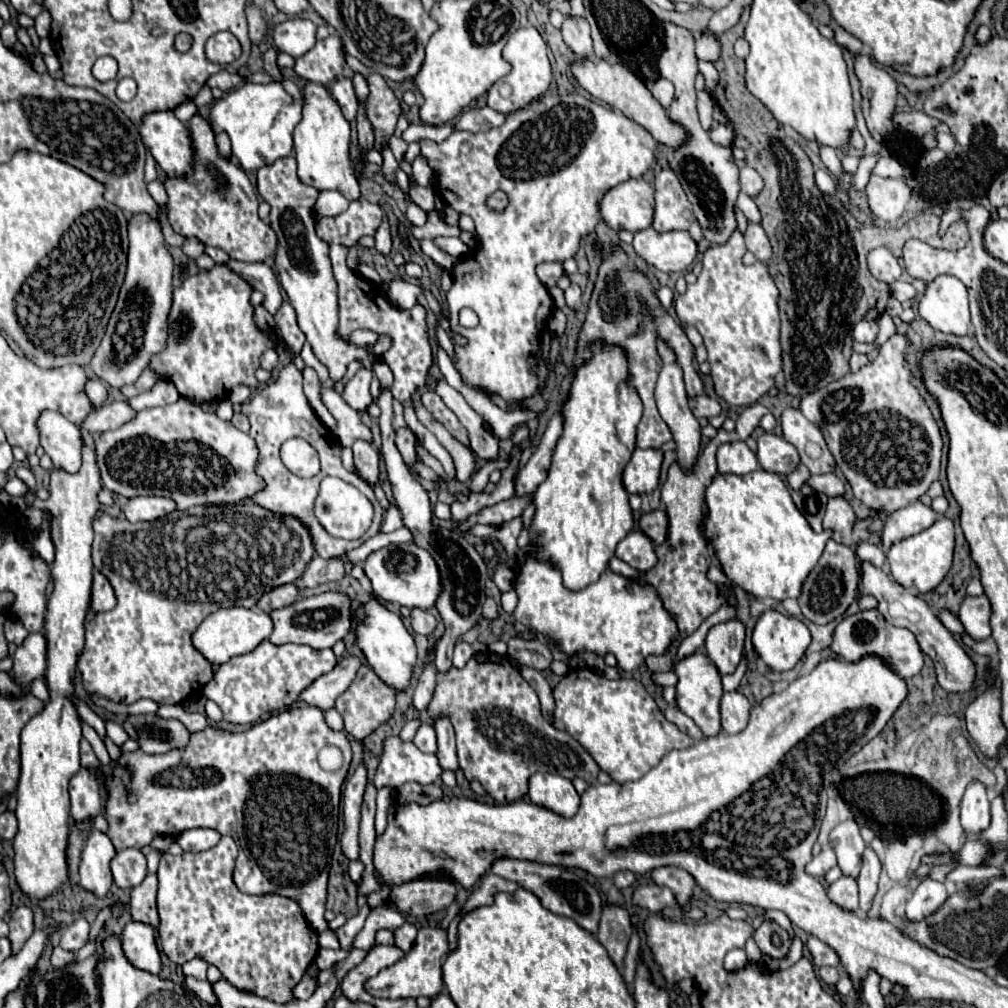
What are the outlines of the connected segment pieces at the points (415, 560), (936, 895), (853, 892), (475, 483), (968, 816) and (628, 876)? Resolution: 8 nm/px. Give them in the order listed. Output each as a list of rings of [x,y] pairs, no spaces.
[[[399,543],[391,547],[383,547],[379,551],[373,551],[365,563],[363,571],[367,579],[371,581],[373,593],[385,601],[403,605],[403,607],[419,607],[429,609],[435,605],[439,593],[441,593],[441,577],[435,561],[431,555],[417,547],[415,543]]]
[[[925,879],[909,897],[905,907],[905,919],[917,923],[929,915],[933,915],[947,899],[945,885],[933,879]]]
[[[841,877],[827,889],[829,899],[845,909],[845,911],[857,911],[859,909],[859,893],[857,893],[857,881],[851,877]]]
[[[501,459],[489,461],[485,467],[481,467],[481,469],[471,477],[471,489],[473,489],[475,493],[483,492],[485,485],[489,483],[489,473],[491,473],[493,469],[503,469],[503,467],[505,467],[505,461],[501,461]]]
[[[971,781],[961,801],[961,825],[967,833],[981,833],[991,823],[987,787],[981,781]]]
[[[619,871],[613,875],[613,881],[619,889],[625,889],[625,887],[631,887],[633,881],[635,881],[635,875],[631,871]]]

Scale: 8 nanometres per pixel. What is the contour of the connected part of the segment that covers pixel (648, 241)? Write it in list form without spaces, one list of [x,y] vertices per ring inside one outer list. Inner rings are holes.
[[[653,227],[635,233],[637,255],[659,271],[685,271],[697,257],[697,245],[687,231],[657,233]]]

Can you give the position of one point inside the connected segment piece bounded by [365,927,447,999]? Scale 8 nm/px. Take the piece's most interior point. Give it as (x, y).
(418, 974)

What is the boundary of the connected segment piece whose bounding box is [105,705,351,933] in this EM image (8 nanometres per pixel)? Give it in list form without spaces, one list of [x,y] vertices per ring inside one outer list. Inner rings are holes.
[[[301,705],[279,715],[271,715],[267,721],[261,721],[243,733],[227,733],[215,727],[207,727],[191,735],[189,747],[185,751],[171,751],[153,757],[145,755],[141,749],[133,753],[121,753],[117,763],[111,761],[111,777],[105,777],[105,789],[109,793],[105,803],[109,839],[113,847],[121,851],[127,847],[141,849],[149,845],[155,835],[177,837],[181,831],[193,827],[211,827],[221,835],[231,835],[239,845],[239,857],[233,873],[239,891],[249,895],[265,895],[271,891],[275,895],[295,899],[311,927],[321,933],[327,929],[327,921],[323,919],[327,899],[327,871],[337,841],[339,795],[349,763],[351,745],[347,735],[327,727],[323,711],[311,705]],[[325,745],[335,745],[341,749],[345,761],[339,771],[327,773],[319,767],[317,753]],[[129,793],[137,797],[137,803],[129,803]],[[257,837],[275,839],[269,839],[269,843],[261,847],[257,845]]]

